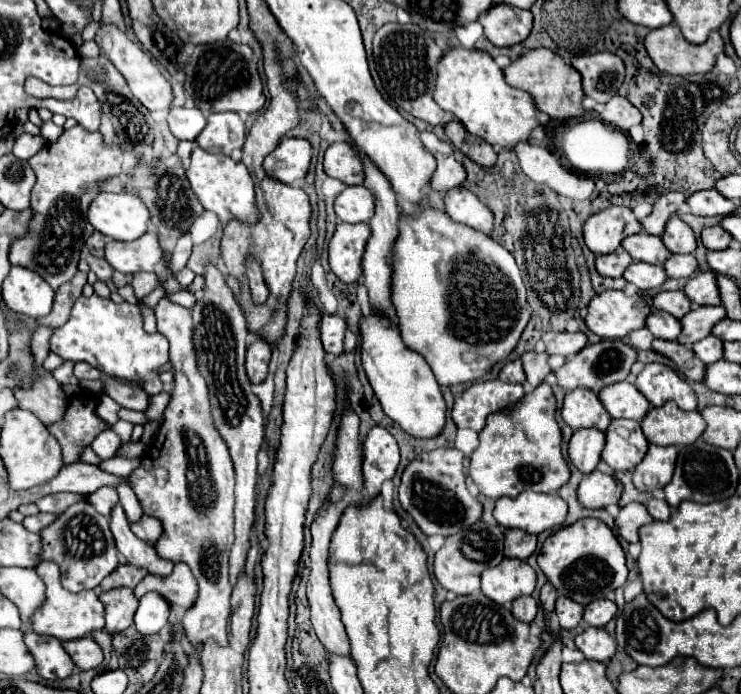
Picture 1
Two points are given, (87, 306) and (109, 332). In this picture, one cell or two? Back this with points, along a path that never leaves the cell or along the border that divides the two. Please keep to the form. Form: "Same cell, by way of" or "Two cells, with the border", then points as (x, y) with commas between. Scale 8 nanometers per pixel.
Same cell, by way of (102, 316)

